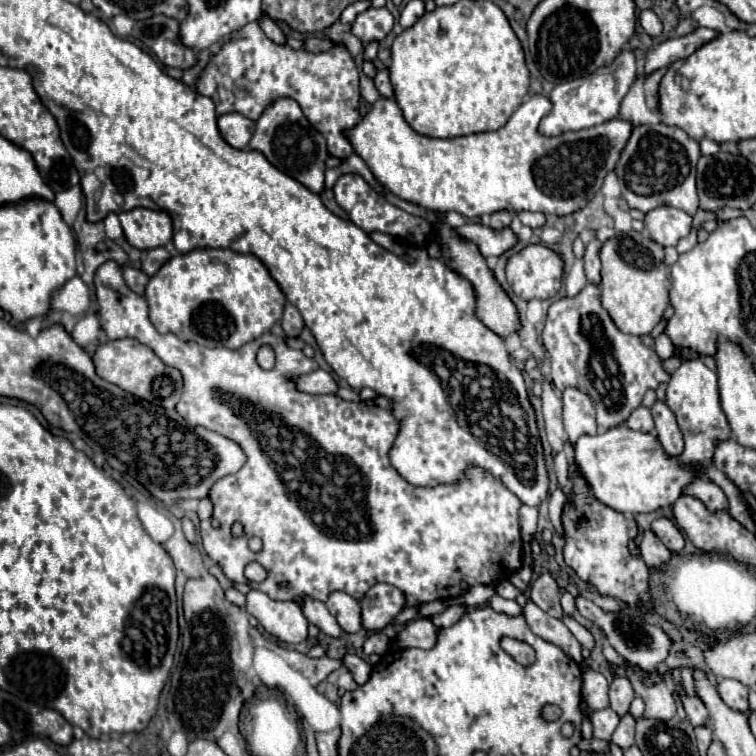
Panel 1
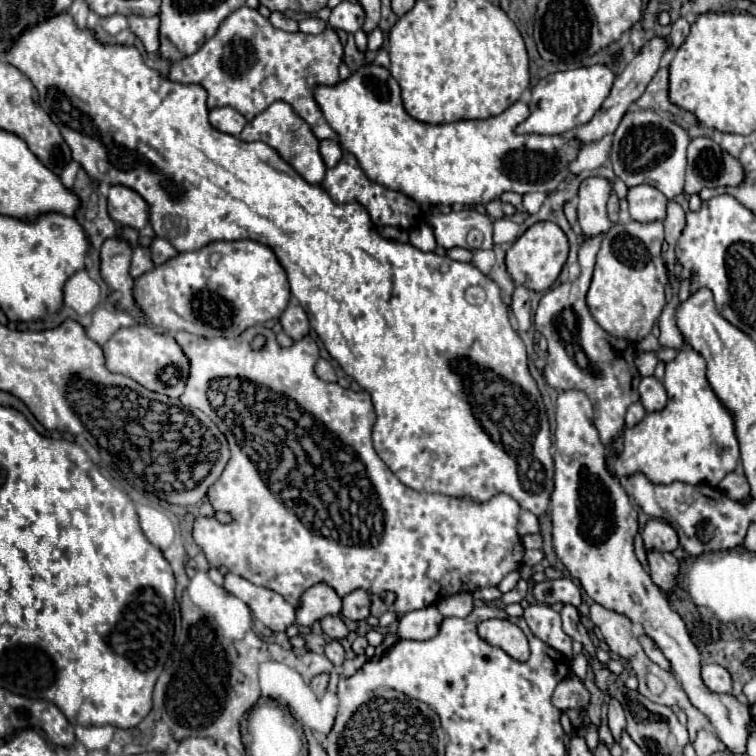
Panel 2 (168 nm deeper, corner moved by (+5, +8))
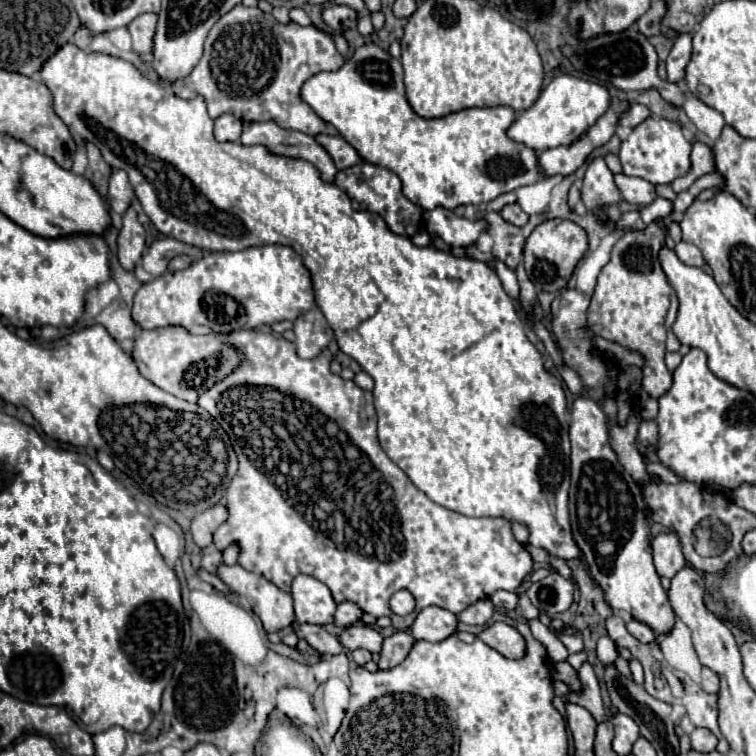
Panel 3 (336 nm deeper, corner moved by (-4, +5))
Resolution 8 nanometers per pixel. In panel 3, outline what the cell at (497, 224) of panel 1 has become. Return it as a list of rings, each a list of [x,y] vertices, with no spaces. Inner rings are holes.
[[[507,204],[507,206],[501,210],[501,216],[503,216],[507,222],[515,224],[515,226],[523,226],[523,224],[527,224],[527,220],[529,220],[529,214],[525,214],[519,204]]]

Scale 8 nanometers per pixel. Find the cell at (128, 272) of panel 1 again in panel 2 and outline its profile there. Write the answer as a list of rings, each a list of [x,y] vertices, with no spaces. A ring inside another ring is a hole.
[[[136,247],[132,253],[132,265],[130,265],[130,275],[136,279],[142,273],[150,271],[154,267],[152,257],[150,257],[150,249],[148,247]]]

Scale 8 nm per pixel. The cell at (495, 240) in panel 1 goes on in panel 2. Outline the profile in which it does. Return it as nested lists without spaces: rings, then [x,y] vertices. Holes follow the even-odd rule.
[[[462,209],[458,213],[434,213],[428,217],[428,223],[434,229],[436,243],[444,249],[464,247],[472,249],[468,243],[468,235],[472,229],[480,231],[482,243],[476,249],[492,247],[492,219],[488,215],[478,213],[476,209]]]

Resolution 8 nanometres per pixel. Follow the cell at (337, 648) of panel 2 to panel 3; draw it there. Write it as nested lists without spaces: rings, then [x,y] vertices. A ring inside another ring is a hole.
[[[293,620],[293,632],[307,640],[309,646],[313,646],[315,650],[319,650],[321,654],[339,654],[341,652],[341,644],[335,636],[331,636],[327,630],[323,630],[321,626],[317,624],[297,624]]]

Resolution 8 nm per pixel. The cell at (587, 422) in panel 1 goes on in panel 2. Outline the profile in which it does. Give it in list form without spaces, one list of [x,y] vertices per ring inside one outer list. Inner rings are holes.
[[[560,391],[556,401],[556,453],[554,453],[554,491],[550,501],[552,543],[558,559],[576,577],[584,591],[606,609],[642,623],[644,633],[658,645],[670,661],[672,671],[694,707],[698,707],[716,729],[718,739],[736,755],[746,753],[750,709],[734,695],[712,693],[700,675],[702,657],[692,643],[682,617],[670,607],[664,593],[650,579],[648,571],[634,555],[634,535],[638,515],[630,505],[620,481],[606,469],[606,447],[594,427],[594,407],[582,391]]]

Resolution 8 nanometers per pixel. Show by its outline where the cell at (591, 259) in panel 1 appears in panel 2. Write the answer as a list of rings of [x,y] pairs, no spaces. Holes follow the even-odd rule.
[[[590,177],[582,181],[578,191],[578,225],[584,239],[606,233],[612,223],[606,215],[606,201],[610,195],[610,183],[600,177]]]

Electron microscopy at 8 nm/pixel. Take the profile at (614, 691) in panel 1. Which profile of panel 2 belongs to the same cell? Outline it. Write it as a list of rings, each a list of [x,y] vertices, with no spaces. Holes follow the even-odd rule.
[[[611,698],[608,703],[608,727],[610,727],[610,731],[612,731],[612,735],[614,735],[616,741],[618,741],[620,733],[622,733],[624,727],[626,727],[624,709],[614,698]]]

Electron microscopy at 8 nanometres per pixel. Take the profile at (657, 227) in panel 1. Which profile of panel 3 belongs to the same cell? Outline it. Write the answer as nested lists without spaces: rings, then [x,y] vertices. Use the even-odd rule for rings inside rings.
[[[623,172],[621,174],[615,174],[615,184],[621,192],[621,198],[627,200],[629,204],[635,204],[635,206],[647,206],[655,200],[655,186],[643,178],[631,178],[631,176],[625,176]]]

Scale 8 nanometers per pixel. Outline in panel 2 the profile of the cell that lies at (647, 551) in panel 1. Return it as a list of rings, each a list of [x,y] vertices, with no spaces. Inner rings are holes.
[[[650,549],[646,551],[648,557],[648,567],[650,567],[650,577],[652,581],[666,593],[674,587],[676,583],[676,573],[678,573],[678,561],[672,553],[666,551],[656,551]]]

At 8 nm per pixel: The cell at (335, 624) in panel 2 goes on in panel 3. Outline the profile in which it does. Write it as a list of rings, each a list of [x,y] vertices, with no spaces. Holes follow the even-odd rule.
[[[349,626],[343,630],[341,634],[341,644],[347,646],[349,650],[357,650],[357,648],[365,648],[369,652],[381,652],[381,644],[383,644],[383,636],[379,630],[375,630],[373,626]]]

